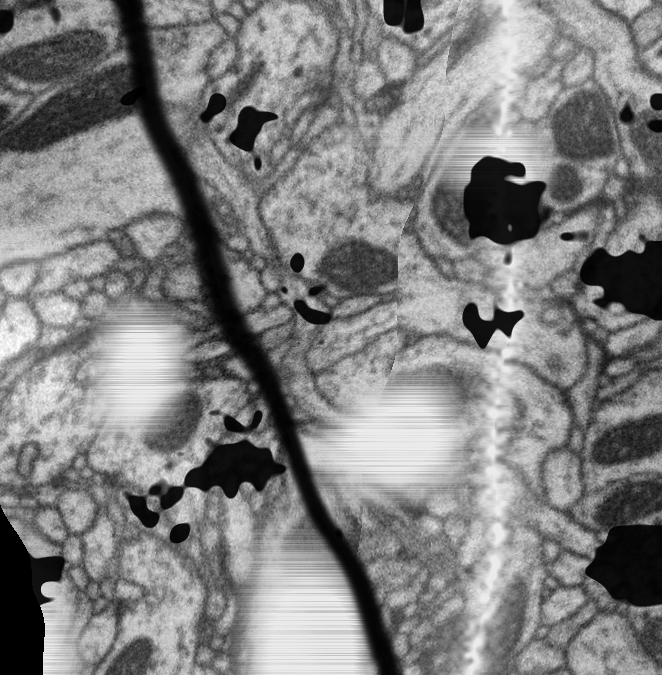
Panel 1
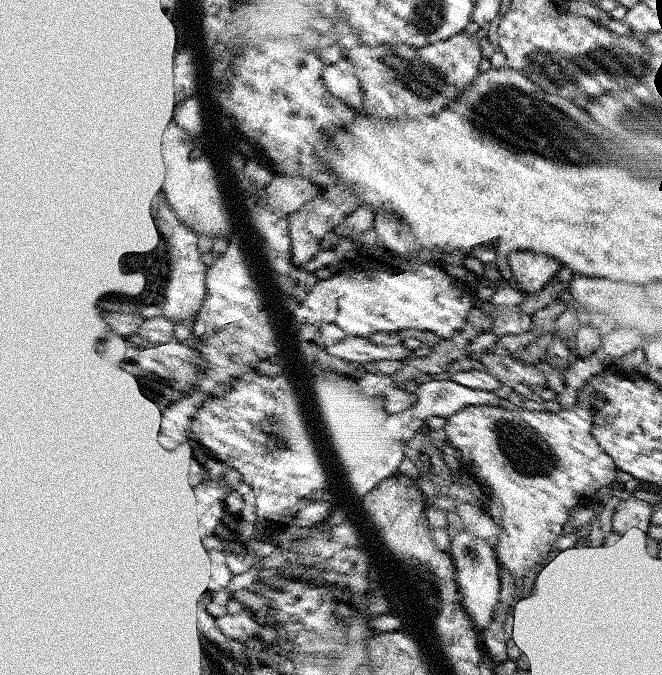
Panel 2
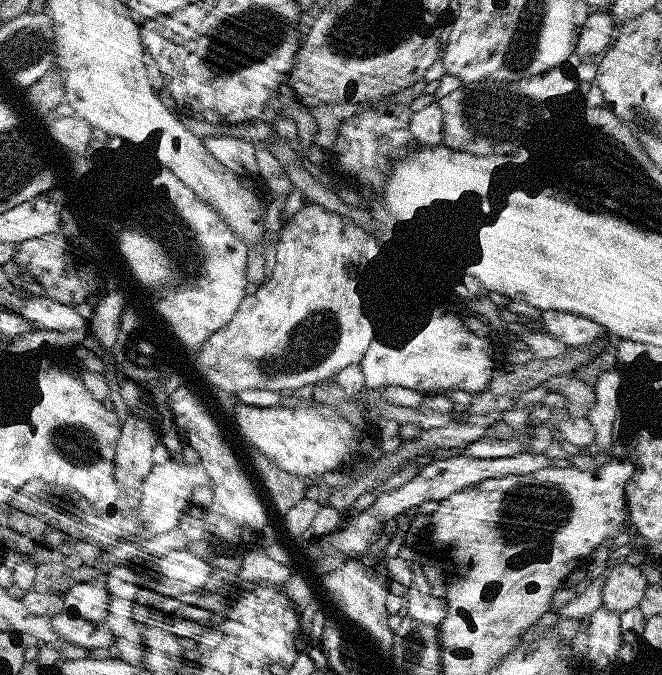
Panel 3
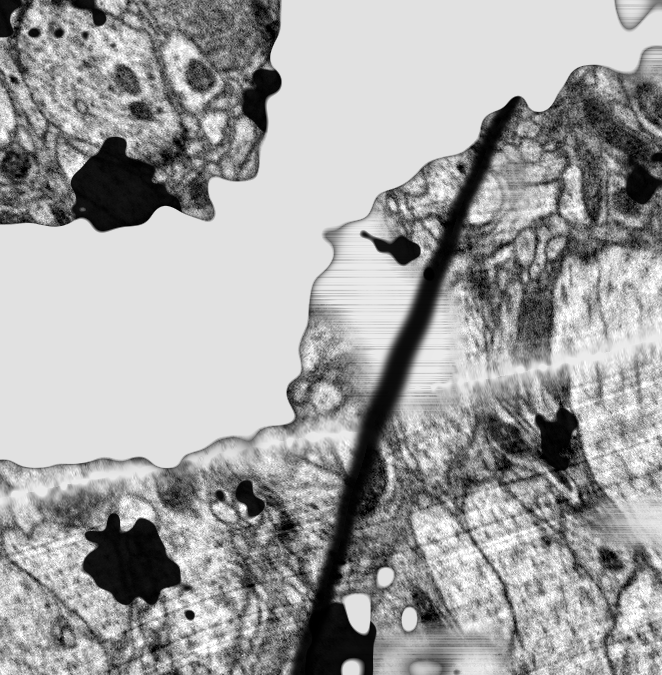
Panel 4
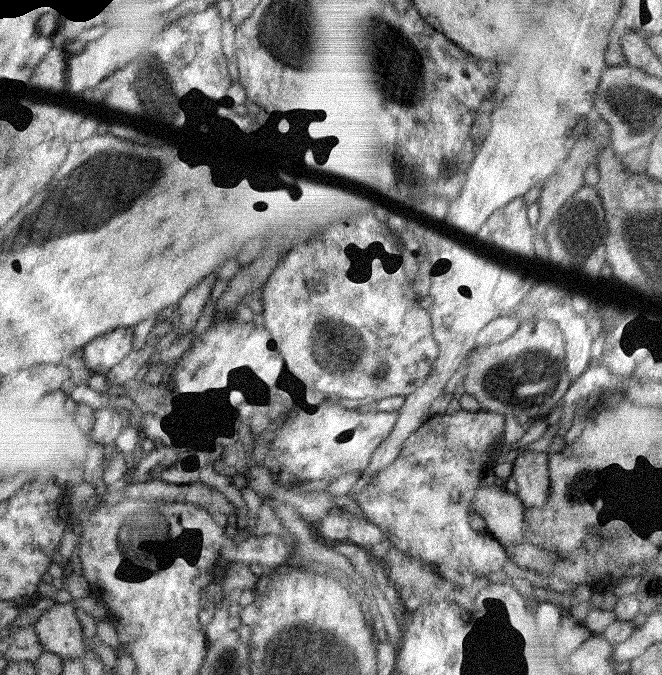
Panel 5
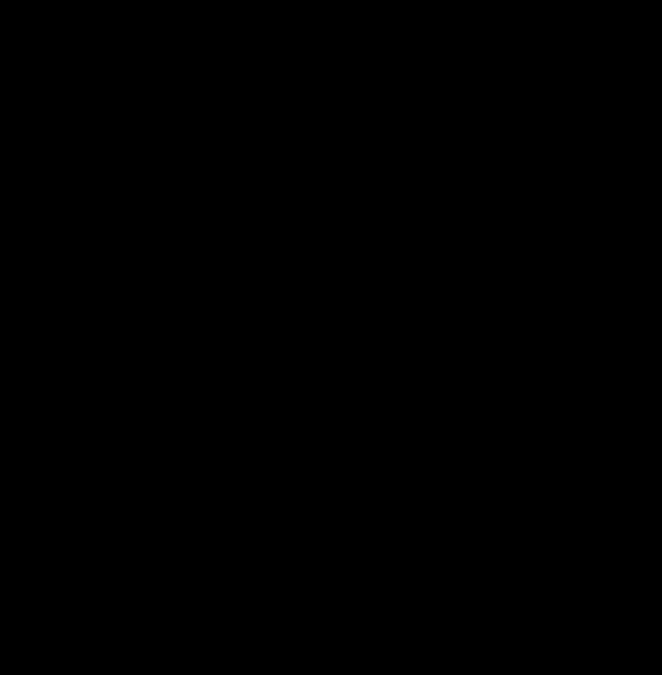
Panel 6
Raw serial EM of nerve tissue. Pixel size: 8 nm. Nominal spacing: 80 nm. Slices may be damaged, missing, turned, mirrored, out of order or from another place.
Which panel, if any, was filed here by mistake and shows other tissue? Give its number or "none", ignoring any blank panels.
4

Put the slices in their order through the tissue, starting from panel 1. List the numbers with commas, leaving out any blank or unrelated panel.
1, 2, 3, 5

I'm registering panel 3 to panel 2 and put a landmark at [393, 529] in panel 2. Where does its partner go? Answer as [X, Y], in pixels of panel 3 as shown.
[359, 599]

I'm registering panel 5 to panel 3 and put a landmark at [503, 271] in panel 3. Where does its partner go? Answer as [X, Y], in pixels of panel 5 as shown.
[168, 277]

